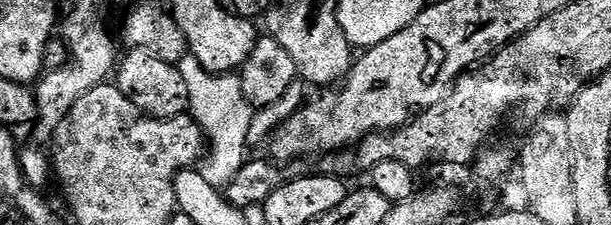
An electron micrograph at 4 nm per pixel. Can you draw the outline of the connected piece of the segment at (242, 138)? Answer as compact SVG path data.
M187 55L180 61L178 68L187 83L189 98L189 114L193 117L206 139L210 142L210 158L204 157L199 170L212 188L223 190L232 182L233 177L247 161L248 134L254 107L243 94L240 75L236 73L210 73L202 66L197 58Z

